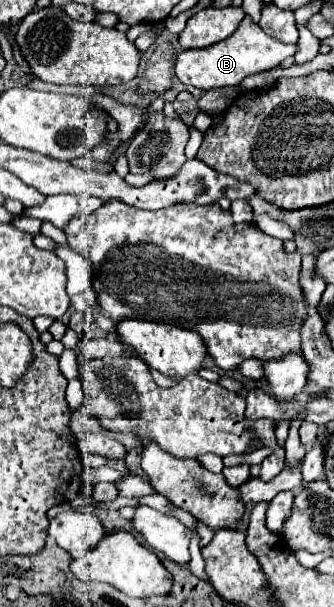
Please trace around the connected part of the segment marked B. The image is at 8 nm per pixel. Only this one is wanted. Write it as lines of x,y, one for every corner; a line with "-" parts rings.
245,16
241,26
235,30
235,34
231,34
225,42
219,42
219,44
213,44
207,48
199,48
199,50
183,50
177,56
175,74
183,84
195,86
201,90
237,86
245,76
251,76
251,74
257,74
263,70
271,70
271,68
279,66
287,56
293,56
295,52
297,52
297,44
277,42
273,36
265,34
259,28
259,24
255,24
253,20
249,20

